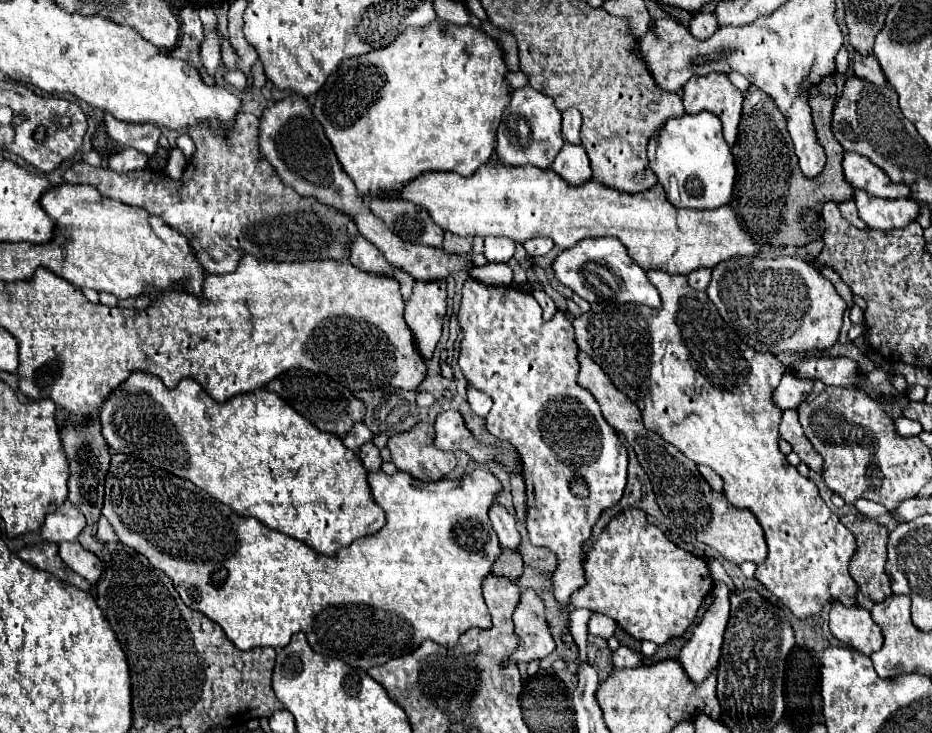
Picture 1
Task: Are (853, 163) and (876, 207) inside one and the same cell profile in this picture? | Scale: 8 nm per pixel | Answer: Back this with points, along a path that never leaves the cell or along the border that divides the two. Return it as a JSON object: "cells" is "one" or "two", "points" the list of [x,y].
{"cells":"two","points":[[855,189],[863,190],[866,191],[868,194],[871,194],[872,196],[878,196],[878,198],[885,199],[911,197]]}

